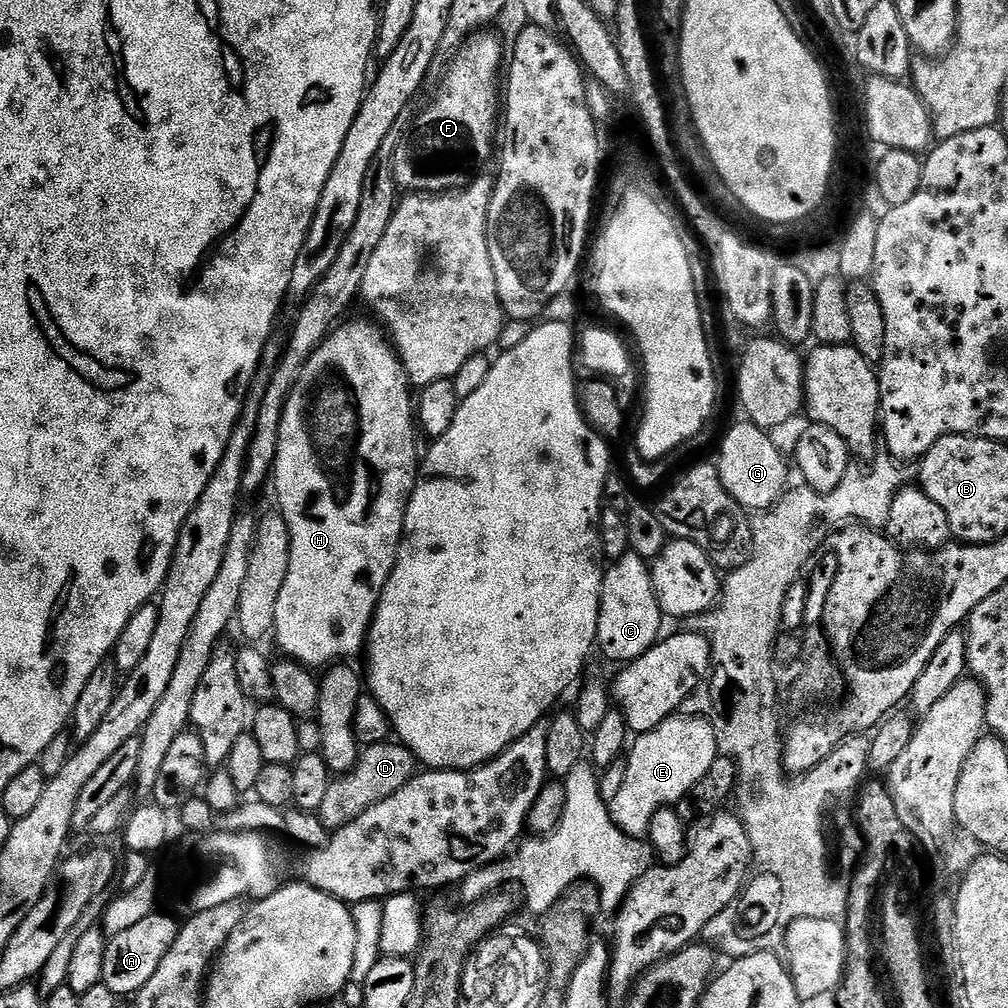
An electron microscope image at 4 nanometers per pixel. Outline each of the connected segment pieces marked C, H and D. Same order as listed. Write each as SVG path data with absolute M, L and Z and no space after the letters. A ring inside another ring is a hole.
M631 550L622 558L611 561L603 569L600 582L600 613L596 631L598 652L608 660L637 660L661 639L660 620L662 621L662 613L654 594L649 561L643 560Z
M353 318L345 319L343 322L333 328L332 333L318 346L312 354L310 354L308 361L302 366L302 372L298 374L298 380L294 382L294 388L290 390L290 398L286 402L286 410L282 414L282 430L278 434L278 454L276 455L276 466L274 469L274 484L276 480L276 500L278 503L278 510L286 518L286 526L290 526L290 570L286 574L286 582L282 582L282 594L278 594L278 606L274 606L274 622L276 623L274 629L274 637L276 636L276 644L281 648L283 655L287 659L295 660L297 664L303 664L312 670L320 670L325 666L331 666L337 662L343 661L345 658L352 658L356 651L365 647L368 639L368 630L372 626L372 619L376 613L376 607L380 601L380 592L386 586L386 582L390 578L390 570L394 570L394 562L396 555L400 549L400 539L404 533L404 519L406 518L406 510L408 503L412 497L412 491L416 485L416 478L418 475L418 452L416 456L416 436L418 437L418 424L414 419L414 392L408 382L408 376L404 373L404 367L400 361L399 356L396 355L396 349L392 347L389 337L386 335L385 329L381 327L375 319L367 318L368 320L352 320Z
M399 742L370 744L361 751L356 764L348 772L337 775L332 781L330 790L326 790L326 799L318 813L322 826L326 830L335 830L354 822L358 814L366 814L370 806L378 806L382 798L390 798L390 794L398 794L406 782L417 775L418 761L416 755Z

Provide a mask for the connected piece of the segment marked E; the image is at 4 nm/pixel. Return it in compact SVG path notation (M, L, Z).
M677 714L662 722L654 730L641 732L631 741L626 752L626 779L622 781L622 790L610 802L612 821L618 825L626 835L633 838L644 838L648 835L650 818L658 814L660 808L675 806L691 793L694 786L702 784L706 770L718 754L714 726L703 715L684 716Z

